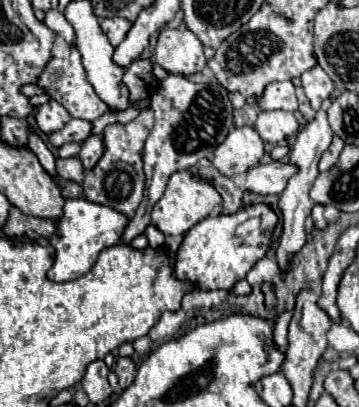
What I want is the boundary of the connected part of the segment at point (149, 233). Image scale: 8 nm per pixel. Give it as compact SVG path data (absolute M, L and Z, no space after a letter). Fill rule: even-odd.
M149 224L149 226L147 226L145 236L147 236L149 244L151 244L151 246L155 246L155 248L159 248L159 246L163 246L163 244L165 244L165 234L163 234L155 224Z

